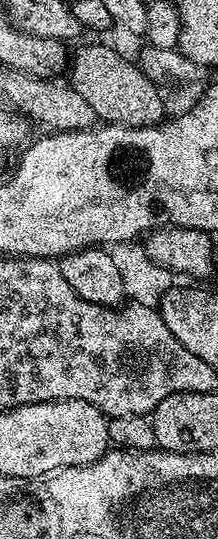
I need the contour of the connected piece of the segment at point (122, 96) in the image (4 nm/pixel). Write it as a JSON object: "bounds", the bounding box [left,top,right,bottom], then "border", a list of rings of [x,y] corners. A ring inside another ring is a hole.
{"bounds":[70,46,165,126],"border":[[[84,46],[80,51],[75,51],[70,62],[70,85],[74,92],[78,92],[94,108],[97,119],[104,124],[117,126],[158,126],[165,121],[164,98],[159,94],[157,83],[153,82],[140,69],[139,65],[127,62],[116,50],[108,46]]]}

